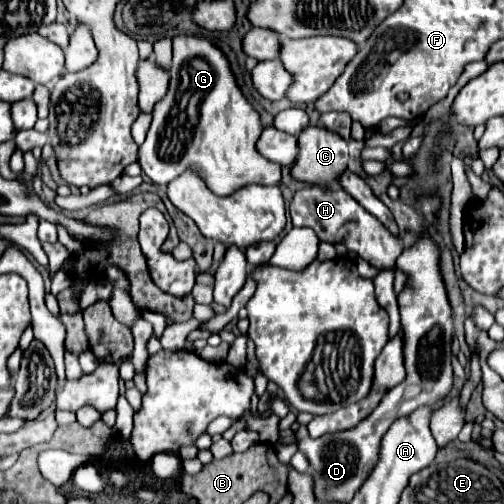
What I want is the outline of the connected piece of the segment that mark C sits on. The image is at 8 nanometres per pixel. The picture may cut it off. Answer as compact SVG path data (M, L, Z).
M307 126L299 134L299 158L291 174L305 184L327 186L337 182L347 160L347 142L339 134L323 126Z

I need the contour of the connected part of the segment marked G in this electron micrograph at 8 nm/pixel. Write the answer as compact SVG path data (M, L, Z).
M179 34L179 36L173 38L173 64L171 64L171 70L169 70L169 72L171 72L169 92L167 92L167 96L155 106L151 128L149 128L149 132L147 132L145 142L143 142L141 148L139 148L139 164L141 164L143 172L147 174L147 178L149 178L153 184L167 186L173 178L177 178L179 174L183 174L183 170L197 170L208 188L218 196L228 196L242 186L251 184L251 182L257 182L257 184L279 184L279 182L281 182L281 166L279 166L277 162L267 160L265 156L261 156L261 154L257 152L257 140L259 140L259 136L261 136L261 128L263 128L263 124L261 124L261 116L259 116L259 112L247 102L247 98L243 96L241 88L237 86L237 80L235 80L235 74L233 74L231 68L229 68L229 60L227 60L227 56L225 56L225 54L223 54L223 52L211 42L211 40L207 40L207 38L201 38L201 36L189 36L189 34Z

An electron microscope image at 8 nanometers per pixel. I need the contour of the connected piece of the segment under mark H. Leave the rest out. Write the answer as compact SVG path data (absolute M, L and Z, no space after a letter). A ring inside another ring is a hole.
M305 186L305 188L297 190L291 200L291 218L293 218L293 226L313 228L323 242L331 242L331 244L341 242L351 252L357 252L361 258L365 258L369 264L373 264L381 270L373 278L375 296L377 296L377 302L389 312L389 318L391 318L389 334L395 336L401 328L397 294L393 292L395 258L403 252L399 236L393 236L373 214L365 212L365 208L361 208L361 204L357 204L357 200L353 200L353 196L349 196L341 186L333 186L333 188Z

